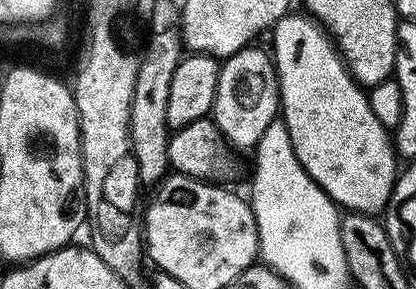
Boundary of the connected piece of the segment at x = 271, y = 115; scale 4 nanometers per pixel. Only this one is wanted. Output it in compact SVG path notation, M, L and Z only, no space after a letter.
M248 46L237 55L222 61L219 70L213 121L235 150L258 148L265 130L281 116L279 73L275 71L275 61L268 53L266 56L261 49L255 47L259 46Z

